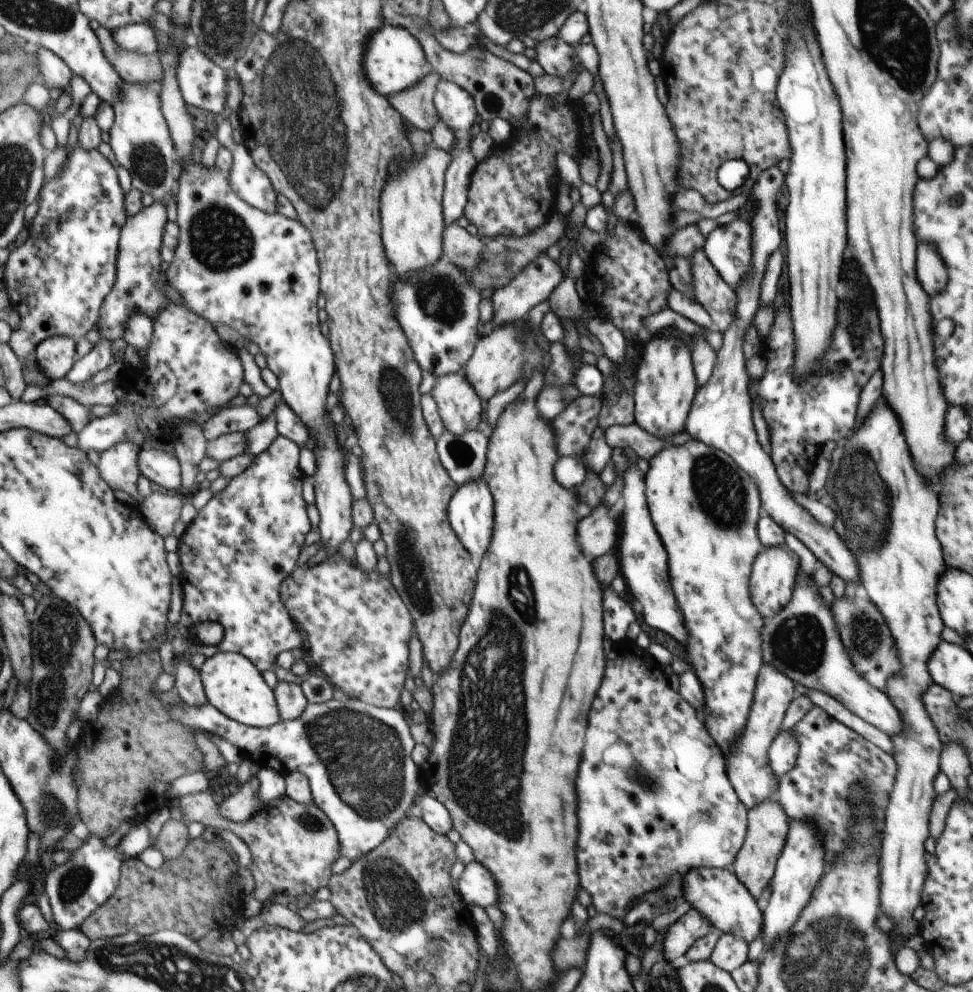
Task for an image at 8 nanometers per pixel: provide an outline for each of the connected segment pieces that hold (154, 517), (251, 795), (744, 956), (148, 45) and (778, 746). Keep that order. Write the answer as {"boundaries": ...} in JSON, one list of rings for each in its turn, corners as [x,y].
{"boundaries":[[[[154,493],[144,500],[141,508],[145,520],[156,526],[155,530],[166,538],[173,534],[174,523],[179,518],[183,500],[176,494]]],[[[255,775],[241,785],[237,793],[219,799],[220,816],[224,816],[226,820],[232,820],[232,822],[244,822],[255,813],[263,811],[266,806],[258,798],[258,786],[260,786],[260,782]]],[[[721,933],[709,959],[718,968],[730,973],[748,961],[748,943],[736,938],[735,934]]],[[[132,22],[132,24],[113,29],[112,38],[122,50],[128,50],[128,52],[147,55],[159,50],[159,40],[154,28],[144,22]]],[[[780,730],[768,749],[768,764],[776,776],[781,777],[794,768],[798,760],[800,744],[796,742],[796,736],[792,730]]]]}

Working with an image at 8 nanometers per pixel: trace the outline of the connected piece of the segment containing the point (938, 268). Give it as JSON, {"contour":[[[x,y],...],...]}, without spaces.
{"contour":[[[918,244],[918,260],[916,260],[916,272],[918,272],[918,282],[922,284],[926,294],[936,294],[946,286],[946,266],[934,252],[930,244]]]}

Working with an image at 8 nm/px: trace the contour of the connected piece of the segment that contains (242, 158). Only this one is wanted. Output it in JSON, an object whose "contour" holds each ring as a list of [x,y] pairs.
{"contour":[[[225,119],[215,134],[220,144],[228,148],[233,156],[232,166],[228,172],[231,186],[250,206],[263,210],[266,214],[278,213],[278,192],[274,190],[270,176],[258,166],[244,143],[234,142],[232,130],[230,122]]]}

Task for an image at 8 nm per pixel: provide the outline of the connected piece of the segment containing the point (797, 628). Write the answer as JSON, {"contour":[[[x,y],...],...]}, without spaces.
{"contour":[[[798,570],[796,586],[790,602],[778,614],[766,621],[762,630],[764,662],[786,674],[794,684],[818,690],[844,704],[850,712],[888,736],[900,734],[902,718],[886,693],[868,684],[854,664],[840,640],[832,610],[818,592],[812,575]]]}

